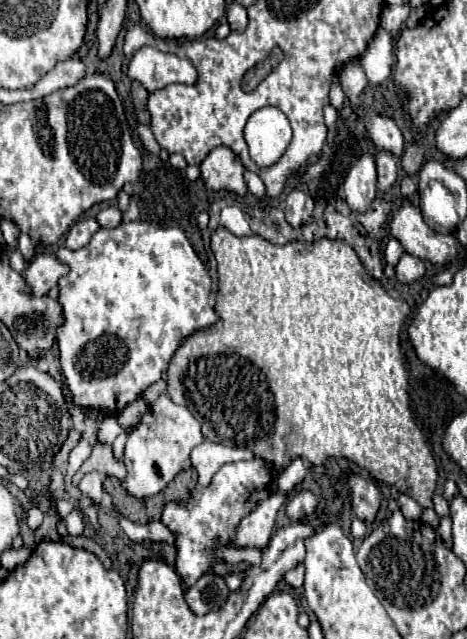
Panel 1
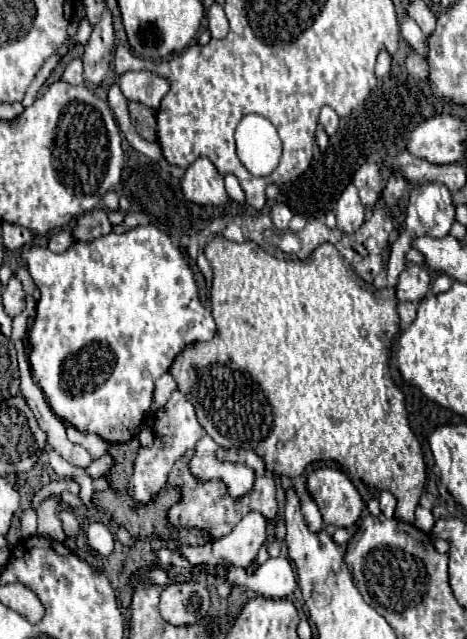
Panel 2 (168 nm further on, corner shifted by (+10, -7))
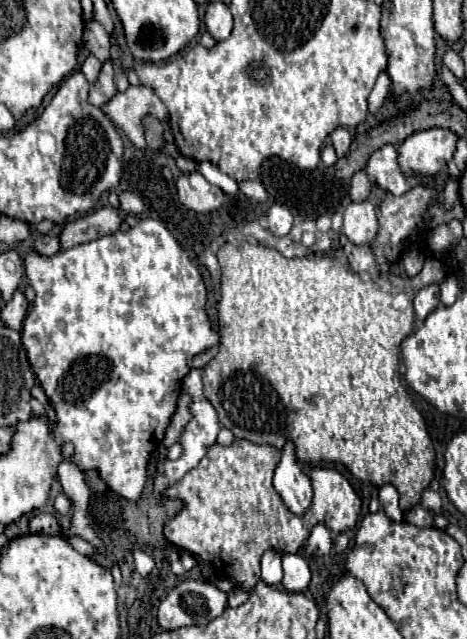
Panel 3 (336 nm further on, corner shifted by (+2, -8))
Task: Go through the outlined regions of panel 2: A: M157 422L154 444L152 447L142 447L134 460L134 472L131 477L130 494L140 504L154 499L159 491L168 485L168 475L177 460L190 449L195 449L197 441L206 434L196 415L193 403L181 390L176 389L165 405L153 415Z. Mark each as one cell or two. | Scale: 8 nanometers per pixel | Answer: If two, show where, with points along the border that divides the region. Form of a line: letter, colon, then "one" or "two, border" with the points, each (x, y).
A: one

